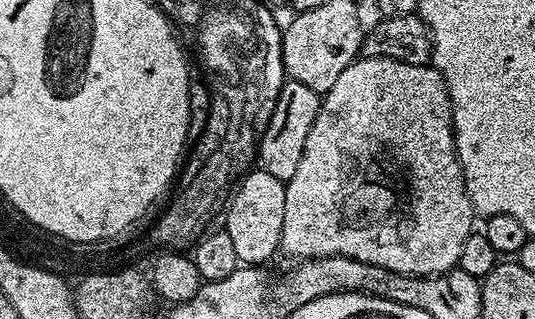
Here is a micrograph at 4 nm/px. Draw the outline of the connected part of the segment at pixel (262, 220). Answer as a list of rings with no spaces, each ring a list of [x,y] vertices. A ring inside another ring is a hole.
[[[262,170],[248,171],[238,181],[227,208],[227,224],[225,231],[229,234],[233,247],[237,249],[237,258],[247,266],[263,266],[274,252],[280,251],[279,239],[281,226],[285,222],[285,190],[284,181],[273,178],[273,174]]]

